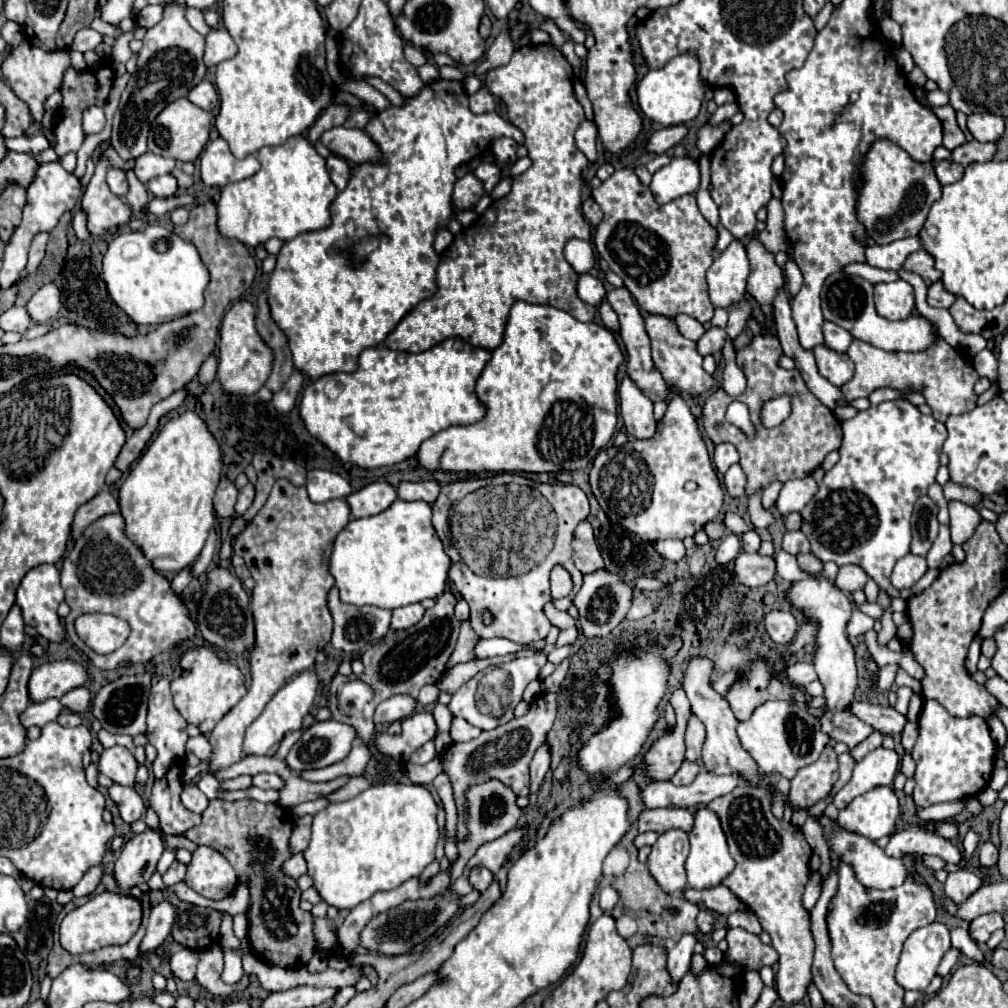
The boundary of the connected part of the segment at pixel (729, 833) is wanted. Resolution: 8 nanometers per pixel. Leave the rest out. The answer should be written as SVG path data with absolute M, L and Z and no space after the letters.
M737 785L731 793L713 799L707 809L711 809L723 827L723 833L729 843L731 857L735 859L737 867L733 873L723 881L725 887L729 887L759 919L763 931L767 931L773 939L773 949L779 953L779 969L775 975L775 987L777 995L785 1005L799 1003L805 997L807 983L811 981L811 961L813 961L813 937L809 937L809 913L801 905L801 897L805 891L805 885L809 881L809 857L811 847L805 841L799 827L791 825L791 809L785 809L785 817L777 821L771 813L769 797L761 793L761 789L749 789L749 785Z

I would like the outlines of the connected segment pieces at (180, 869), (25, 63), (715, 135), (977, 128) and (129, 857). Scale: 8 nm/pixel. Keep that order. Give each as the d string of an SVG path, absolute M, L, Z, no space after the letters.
M175 861L175 863L169 867L169 871L163 875L165 885L175 885L175 883L183 881L183 879L185 879L185 871L187 871L187 865Z
M27 41L23 45L19 45L17 49L13 49L9 53L9 57L5 59L3 63L3 75L7 77L7 83L9 87L13 89L13 93L25 101L33 113L33 119L35 119L35 127L41 129L41 117L43 117L43 103L47 101L47 97L61 89L61 83L63 83L63 75L67 71L67 67L71 65L71 57L69 57L69 51L55 51L55 53L45 53L41 49L37 49L35 45L29 45Z
M725 121L725 125L703 125L699 129L699 137L697 137L697 147L701 153L711 153L727 135L727 131L733 125L729 121Z
M973 113L967 117L967 129L981 143L997 141L1005 131L1005 119L993 113Z
M147 829L141 835L131 837L121 849L119 859L113 867L113 877L121 891L129 891L131 887L139 887L147 883L155 873L155 865L165 851L161 831Z

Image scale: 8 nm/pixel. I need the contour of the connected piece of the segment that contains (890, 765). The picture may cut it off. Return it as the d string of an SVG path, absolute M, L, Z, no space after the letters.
M883 747L871 751L863 761L855 765L851 781L833 797L833 803L837 805L837 809L843 809L857 795L867 793L881 785L891 785L897 769L899 769L899 757L895 751Z

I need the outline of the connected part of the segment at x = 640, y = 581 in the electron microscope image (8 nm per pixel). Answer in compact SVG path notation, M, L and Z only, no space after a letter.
M655 576L652 577L640 577L635 580L634 583L635 588L638 588L640 590L661 590L663 587L666 587L666 585L658 580Z

